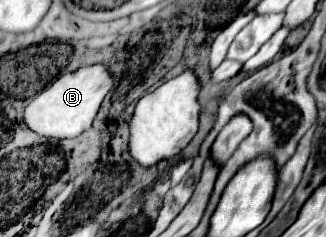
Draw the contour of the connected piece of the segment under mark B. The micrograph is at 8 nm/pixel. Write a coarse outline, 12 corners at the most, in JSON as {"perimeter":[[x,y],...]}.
{"perimeter":[[101,64],[61,74],[23,122],[47,140],[91,128],[113,88]]}

